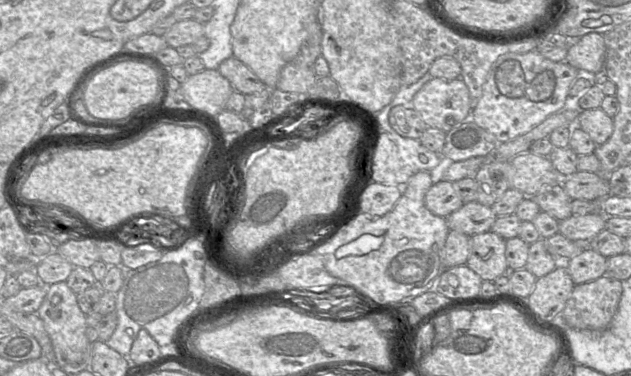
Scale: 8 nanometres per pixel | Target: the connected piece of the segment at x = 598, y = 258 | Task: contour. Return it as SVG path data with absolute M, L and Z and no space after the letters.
M589 247L560 263L565 265L575 285L596 280L606 274L607 258Z

